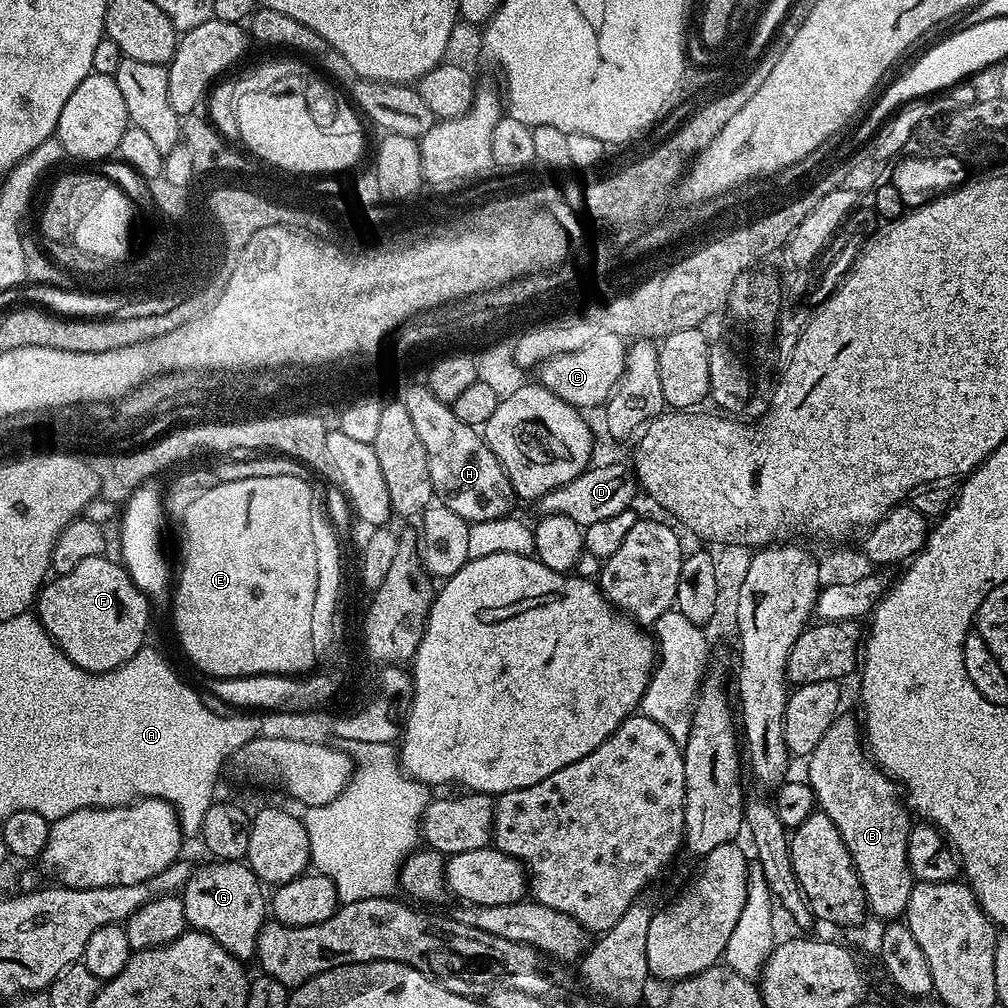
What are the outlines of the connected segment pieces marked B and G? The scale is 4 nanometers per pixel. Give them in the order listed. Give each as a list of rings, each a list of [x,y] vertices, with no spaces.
[[[847,714],[837,716],[830,730],[822,734],[822,742],[818,742],[818,746],[814,746],[814,750],[806,758],[806,764],[808,764],[806,783],[812,787],[819,811],[825,812],[830,822],[838,826],[838,834],[842,834],[842,842],[846,842],[846,850],[850,850],[850,858],[862,882],[868,912],[871,915],[881,916],[881,921],[884,922],[892,922],[903,917],[908,911],[914,883],[906,854],[908,835],[914,820],[907,803],[902,799],[902,792],[897,781],[882,771],[879,764],[866,751],[862,743],[862,728],[857,717],[855,720]]]
[[[235,860],[208,863],[212,864],[198,868],[182,889],[188,928],[214,938],[218,946],[225,948],[237,960],[251,961],[256,955],[260,927],[266,923],[265,889],[247,863]]]

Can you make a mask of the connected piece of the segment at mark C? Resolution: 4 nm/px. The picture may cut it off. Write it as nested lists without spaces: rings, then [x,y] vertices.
[[[600,332],[582,350],[570,354],[558,354],[544,361],[538,369],[539,383],[546,390],[558,394],[562,402],[581,410],[607,405],[608,397],[612,395],[616,385],[624,375],[624,359],[628,349],[625,337],[609,332]]]

